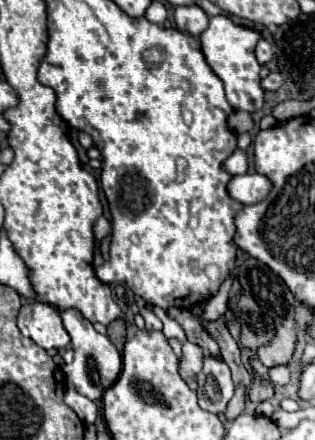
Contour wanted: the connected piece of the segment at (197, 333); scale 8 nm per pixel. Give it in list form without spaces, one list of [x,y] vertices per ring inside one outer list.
[[[171,307],[169,311],[167,311],[167,315],[171,317],[171,319],[175,319],[181,327],[183,327],[183,331],[185,331],[185,335],[187,335],[187,339],[189,341],[193,341],[193,343],[197,343],[197,345],[201,345],[201,347],[209,352],[218,353],[219,355],[219,347],[215,340],[205,331],[203,331],[203,327],[201,327],[201,321],[197,319],[197,317],[193,317],[191,313],[189,313],[189,309],[181,309],[181,307]]]

